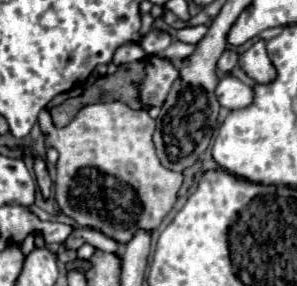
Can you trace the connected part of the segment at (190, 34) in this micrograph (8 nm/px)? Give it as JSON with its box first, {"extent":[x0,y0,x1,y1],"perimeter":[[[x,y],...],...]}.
{"extent":[176,26,208,44],"perimeter":[[[184,26],[182,30],[176,32],[176,40],[186,44],[198,44],[204,38],[206,30],[208,30],[206,26]]]}

